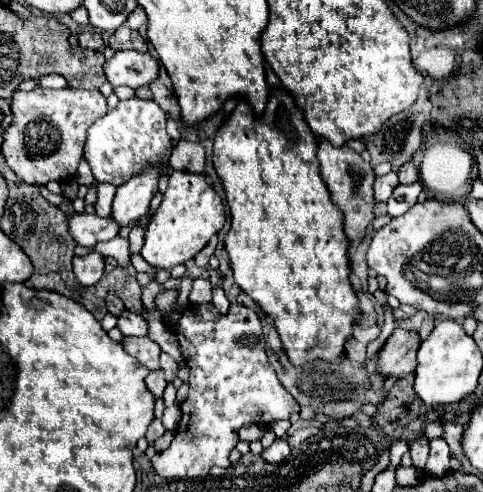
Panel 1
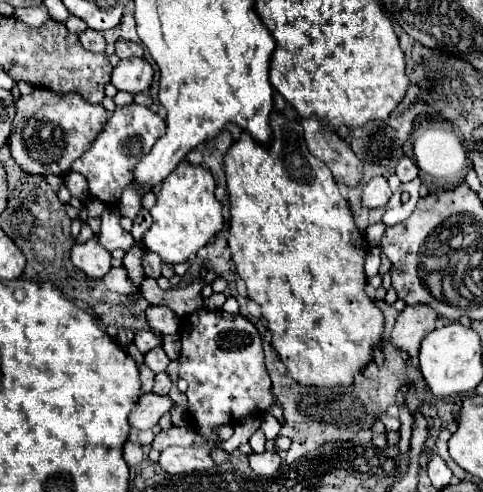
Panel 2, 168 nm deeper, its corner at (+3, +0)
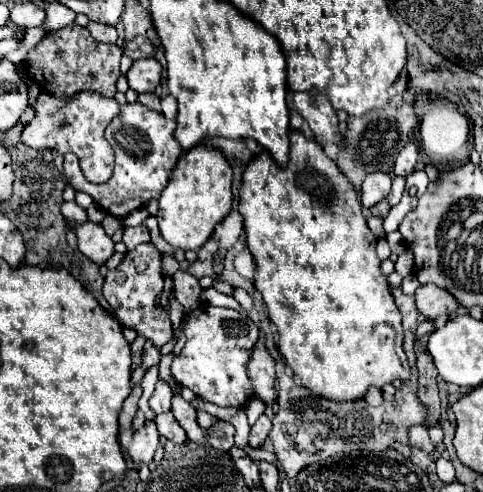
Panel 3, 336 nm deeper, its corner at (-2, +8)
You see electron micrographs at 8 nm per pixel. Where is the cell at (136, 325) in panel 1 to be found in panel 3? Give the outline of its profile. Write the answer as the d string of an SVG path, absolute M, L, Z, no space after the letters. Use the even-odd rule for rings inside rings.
M145 344L145 348L143 348L143 362L141 362L143 370L149 370L151 366L159 364L159 358L161 358L159 348L155 348L153 344Z

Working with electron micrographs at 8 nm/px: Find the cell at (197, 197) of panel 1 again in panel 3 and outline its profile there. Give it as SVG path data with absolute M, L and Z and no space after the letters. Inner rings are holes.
M197 144L195 148L183 152L159 198L157 220L161 236L173 248L197 252L209 240L215 226L231 212L233 206L231 184L233 170L219 150L207 148L205 144Z

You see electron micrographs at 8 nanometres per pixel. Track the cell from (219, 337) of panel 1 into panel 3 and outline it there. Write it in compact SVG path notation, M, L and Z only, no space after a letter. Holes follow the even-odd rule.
M201 304L195 310L187 312L185 314L185 338L187 338L187 342L185 342L183 352L177 358L173 358L173 364L171 364L171 372L177 380L177 384L191 388L205 402L213 402L217 406L243 408L247 404L247 400L253 396L253 386L247 378L245 364L249 360L253 344L257 342L257 334L259 334L257 324L251 322L247 316L241 316L237 310L231 310L231 308Z

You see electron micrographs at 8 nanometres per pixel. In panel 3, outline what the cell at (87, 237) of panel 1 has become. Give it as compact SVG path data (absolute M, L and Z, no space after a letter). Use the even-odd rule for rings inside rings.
M145 224L135 226L135 228L125 228L125 232L123 232L123 242L125 242L125 246L127 246L129 250L137 248L137 246L143 244L143 242L149 242L149 228L147 228Z

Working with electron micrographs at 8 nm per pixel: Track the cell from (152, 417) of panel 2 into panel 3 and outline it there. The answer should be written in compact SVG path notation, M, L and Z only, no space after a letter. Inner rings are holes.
M147 422L145 428L133 434L133 444L129 446L129 458L133 460L133 468L139 470L141 464L149 466L155 458L155 450L159 446L159 432L155 422Z

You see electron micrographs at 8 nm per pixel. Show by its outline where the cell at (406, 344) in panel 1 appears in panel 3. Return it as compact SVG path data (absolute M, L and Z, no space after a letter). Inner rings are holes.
M435 284L419 286L415 292L415 298L417 298L417 310L433 320L439 314L451 314L461 306L455 296L451 296L447 290L439 288Z

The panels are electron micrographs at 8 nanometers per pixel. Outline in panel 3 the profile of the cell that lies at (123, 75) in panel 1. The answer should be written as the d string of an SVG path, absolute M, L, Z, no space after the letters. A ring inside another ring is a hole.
M141 58L133 62L125 76L129 80L129 88L135 92L153 92L161 84L161 64L155 58Z

